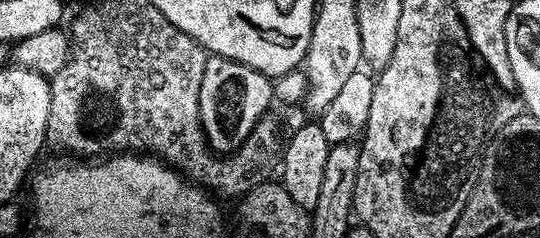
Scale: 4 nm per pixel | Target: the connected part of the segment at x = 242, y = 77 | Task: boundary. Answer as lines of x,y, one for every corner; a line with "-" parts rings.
208,56
205,63
205,75
201,79
201,99
199,100
199,110
201,111
201,123
207,136
207,142
211,148
220,155
234,153
237,149
242,149
245,139
253,131
253,127
268,112
267,109
273,105
273,81
266,77
261,71
249,67
245,63
237,63
228,57

